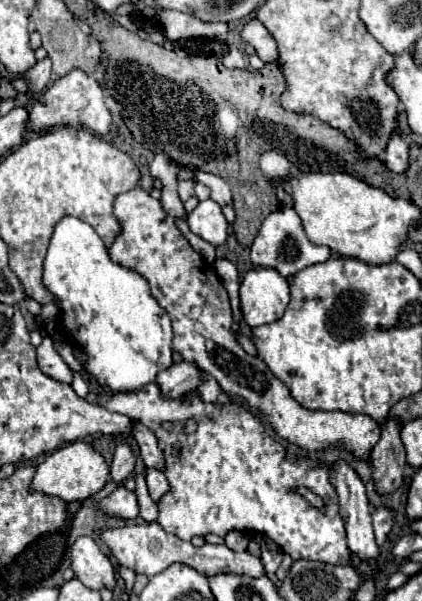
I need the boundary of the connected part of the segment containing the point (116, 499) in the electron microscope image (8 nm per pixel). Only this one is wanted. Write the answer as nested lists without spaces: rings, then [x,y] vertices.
[[[120,485],[114,493],[110,493],[108,497],[100,499],[96,503],[96,507],[106,513],[106,515],[114,515],[120,519],[136,519],[138,517],[138,501],[136,501],[136,493],[128,491],[124,485]]]

